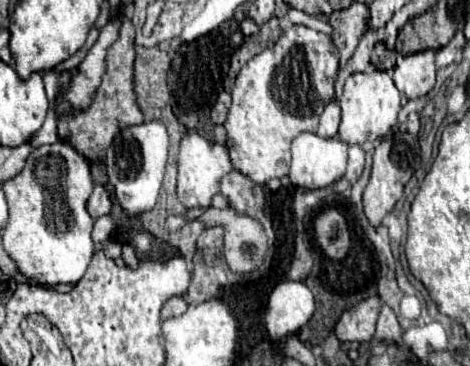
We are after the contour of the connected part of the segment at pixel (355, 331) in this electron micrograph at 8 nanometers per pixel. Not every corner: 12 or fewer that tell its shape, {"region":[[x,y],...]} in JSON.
{"region":[[371,296],[343,312],[335,334],[367,342],[383,302]]}

